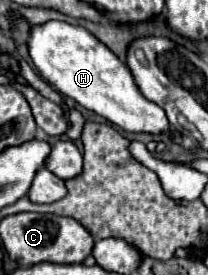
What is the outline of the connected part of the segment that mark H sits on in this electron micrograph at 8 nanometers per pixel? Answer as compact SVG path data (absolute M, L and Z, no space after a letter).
M51 20L43 26L33 26L29 30L29 54L41 76L55 90L73 98L83 108L103 116L111 124L127 132L145 132L155 136L179 134L167 122L165 110L141 94L127 64L121 62L87 28L57 20Z

